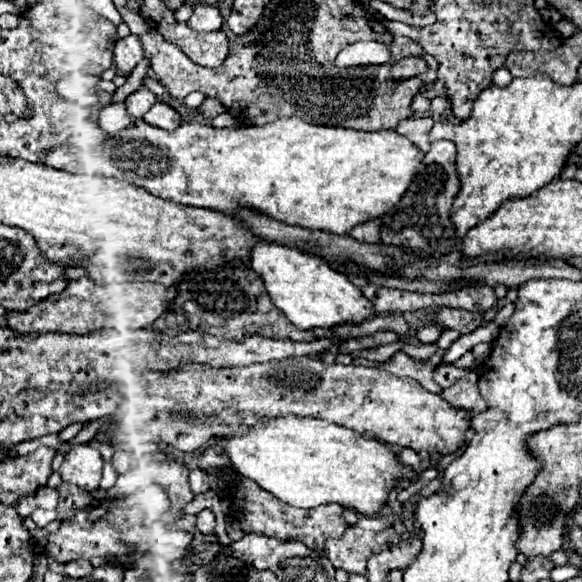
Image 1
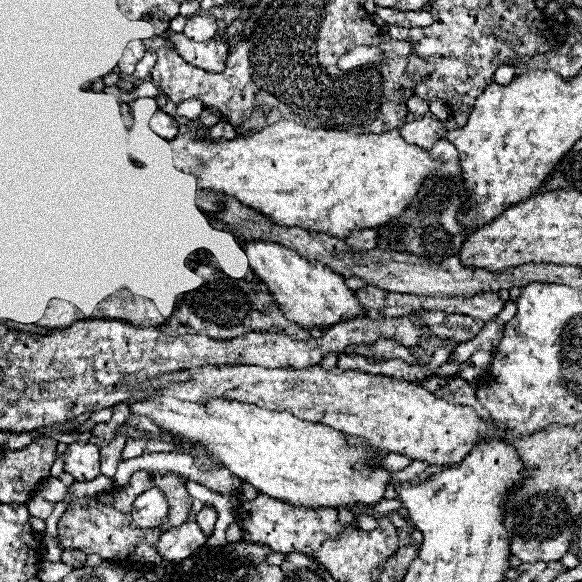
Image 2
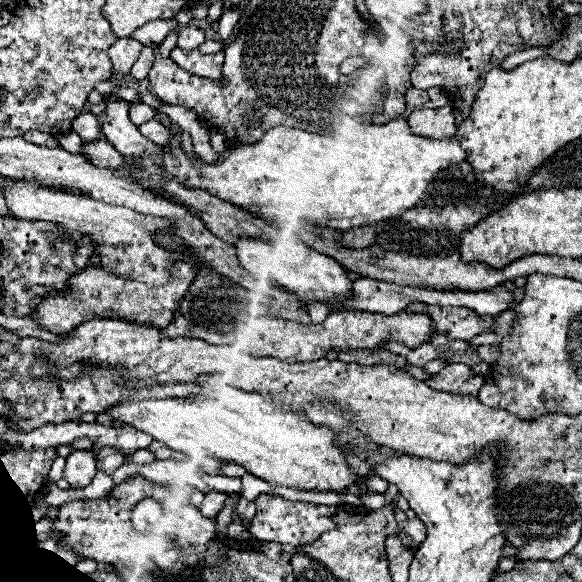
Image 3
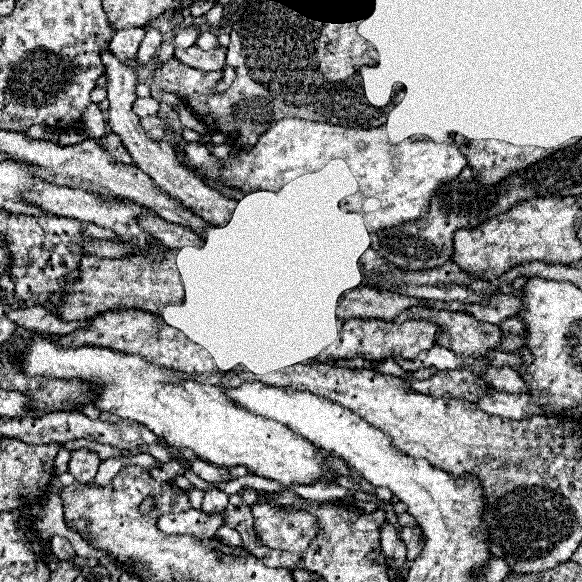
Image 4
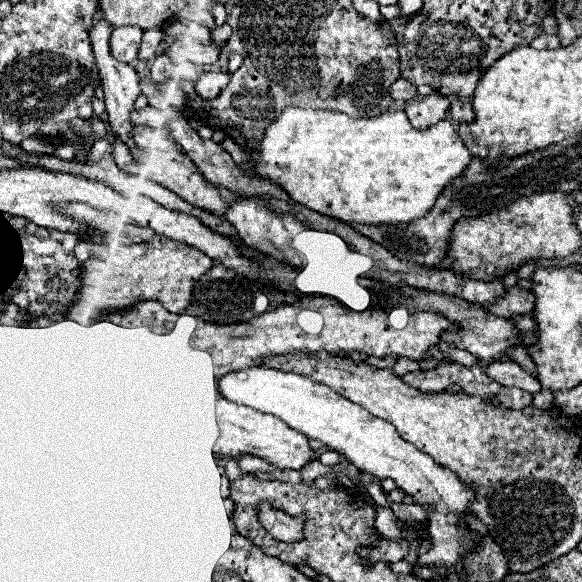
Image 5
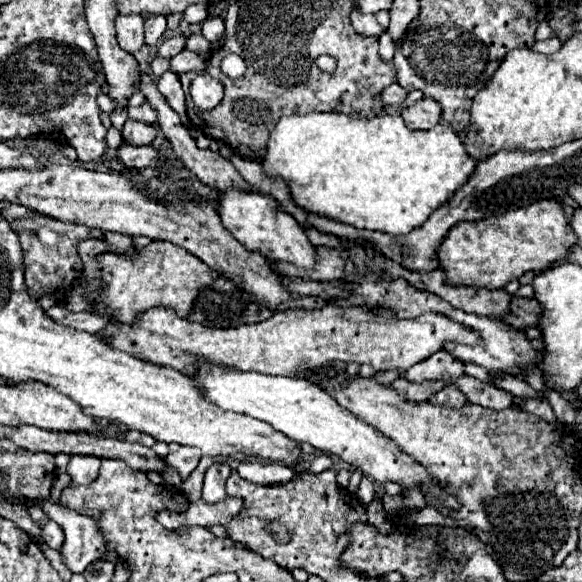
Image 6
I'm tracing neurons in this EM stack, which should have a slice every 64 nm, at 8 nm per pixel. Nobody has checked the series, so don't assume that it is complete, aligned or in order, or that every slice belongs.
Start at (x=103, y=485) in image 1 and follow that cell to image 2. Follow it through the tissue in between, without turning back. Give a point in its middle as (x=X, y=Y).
(x=111, y=452)

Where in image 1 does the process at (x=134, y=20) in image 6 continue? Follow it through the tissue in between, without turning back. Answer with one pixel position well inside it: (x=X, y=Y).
(x=128, y=53)

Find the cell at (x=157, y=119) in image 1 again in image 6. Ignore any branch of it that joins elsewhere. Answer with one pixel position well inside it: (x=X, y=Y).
(x=135, y=132)

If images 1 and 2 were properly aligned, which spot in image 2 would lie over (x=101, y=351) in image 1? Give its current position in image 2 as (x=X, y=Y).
(x=98, y=346)

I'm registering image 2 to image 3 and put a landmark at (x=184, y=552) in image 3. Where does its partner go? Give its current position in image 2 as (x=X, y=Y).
(x=181, y=559)

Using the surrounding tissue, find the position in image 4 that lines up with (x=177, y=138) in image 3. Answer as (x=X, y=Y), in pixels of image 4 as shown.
(x=180, y=131)

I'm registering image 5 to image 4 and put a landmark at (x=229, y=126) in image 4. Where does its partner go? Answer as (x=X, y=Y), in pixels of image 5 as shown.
(x=231, y=119)

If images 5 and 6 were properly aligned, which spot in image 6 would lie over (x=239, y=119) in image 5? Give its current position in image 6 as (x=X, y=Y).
(x=237, y=126)

